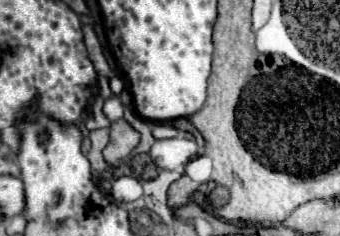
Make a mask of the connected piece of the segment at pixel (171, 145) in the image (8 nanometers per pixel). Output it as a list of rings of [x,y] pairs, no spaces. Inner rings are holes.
[[[177,136],[171,140],[157,140],[151,146],[149,156],[157,168],[177,170],[177,168],[185,166],[189,160],[193,160],[197,156],[197,152],[199,152],[199,148],[197,148],[195,140]]]

